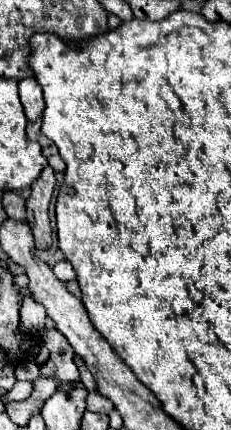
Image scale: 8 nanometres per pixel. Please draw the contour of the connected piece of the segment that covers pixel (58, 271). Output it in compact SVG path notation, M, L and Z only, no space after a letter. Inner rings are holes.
M59 261L59 263L55 263L55 267L53 267L53 273L57 275L57 279L59 281L71 281L71 279L75 279L75 271L73 271L73 267L71 267L71 263L69 261Z

